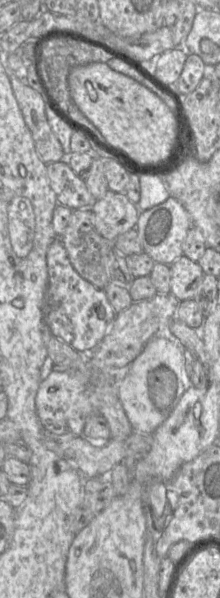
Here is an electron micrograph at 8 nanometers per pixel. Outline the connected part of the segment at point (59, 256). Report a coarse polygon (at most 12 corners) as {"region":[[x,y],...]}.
{"region":[[60,238],[47,251],[44,322],[89,354],[117,313]]}

